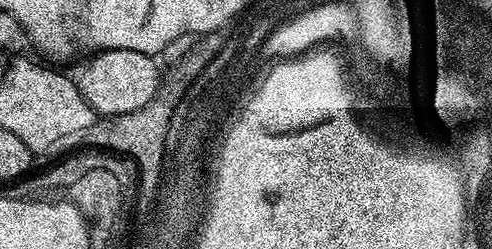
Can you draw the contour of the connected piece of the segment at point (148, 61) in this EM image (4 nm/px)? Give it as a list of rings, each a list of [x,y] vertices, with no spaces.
[[[105,48],[93,56],[96,57],[85,66],[84,73],[78,76],[78,83],[81,94],[97,117],[111,118],[130,114],[157,99],[160,72],[156,69],[157,61],[149,53]]]

